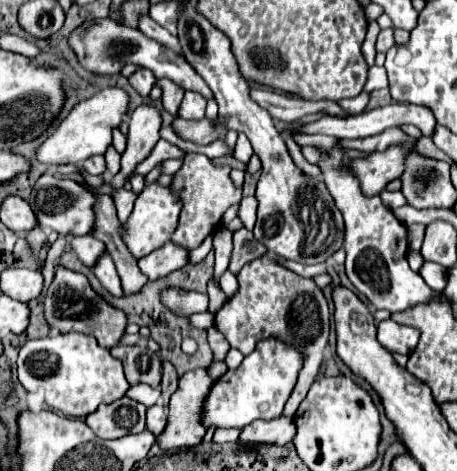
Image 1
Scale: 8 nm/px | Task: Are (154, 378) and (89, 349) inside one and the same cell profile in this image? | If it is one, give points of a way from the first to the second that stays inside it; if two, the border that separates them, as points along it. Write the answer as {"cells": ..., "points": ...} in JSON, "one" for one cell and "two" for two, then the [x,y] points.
{"cells":"two","points":[[110,349],[110,353],[123,363],[124,373],[127,377],[127,380],[129,381],[130,386]]}

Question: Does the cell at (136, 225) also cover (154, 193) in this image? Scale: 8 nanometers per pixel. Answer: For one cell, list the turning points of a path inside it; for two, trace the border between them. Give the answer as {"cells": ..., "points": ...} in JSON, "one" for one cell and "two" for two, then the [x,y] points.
{"cells":"one","points":[[151,210]]}

